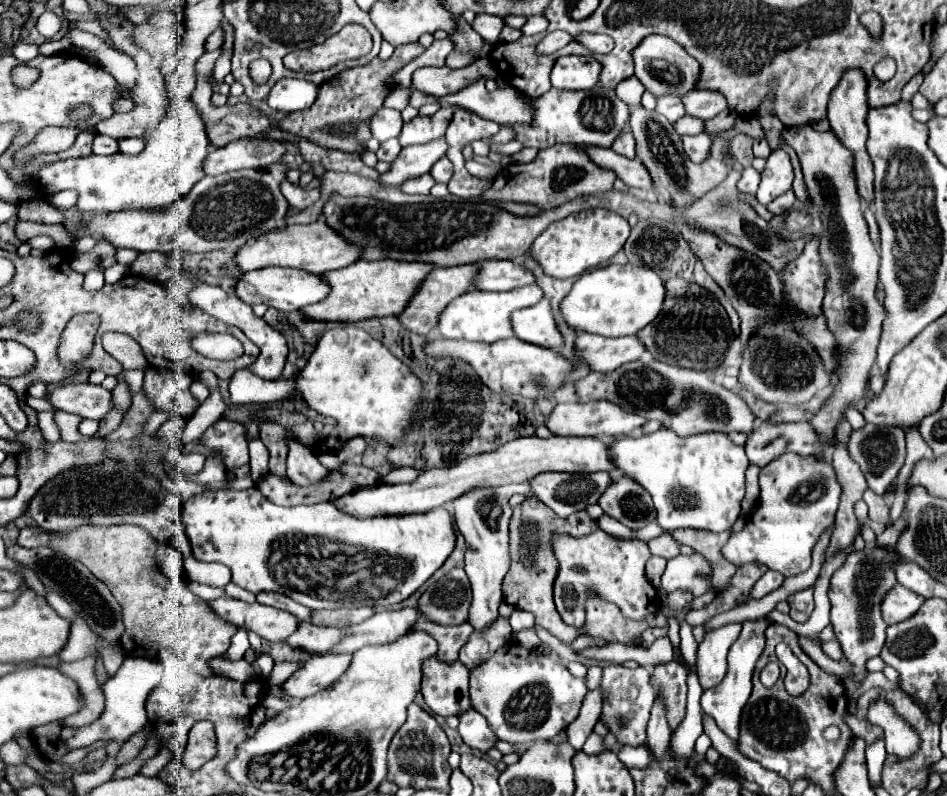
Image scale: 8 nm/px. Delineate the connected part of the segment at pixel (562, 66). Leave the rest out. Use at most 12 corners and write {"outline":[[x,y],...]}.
{"outline":[[586,56],[556,60],[550,82],[558,90],[596,86],[600,64]]}

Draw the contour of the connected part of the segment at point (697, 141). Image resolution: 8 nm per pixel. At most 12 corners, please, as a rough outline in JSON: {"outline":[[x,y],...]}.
{"outline":[[708,134],[684,136],[684,150],[696,164],[710,156]]}

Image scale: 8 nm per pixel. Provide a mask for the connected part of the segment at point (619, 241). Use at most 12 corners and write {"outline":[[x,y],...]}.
{"outline":[[596,208],[550,224],[532,254],[572,278],[622,250],[630,226]]}

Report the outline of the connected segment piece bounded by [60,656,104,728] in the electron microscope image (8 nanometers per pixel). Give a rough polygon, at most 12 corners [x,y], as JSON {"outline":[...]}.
{"outline":[[94,658],[62,664],[86,702],[64,724],[92,724],[104,712],[104,694],[94,676]]}

